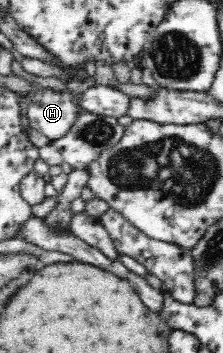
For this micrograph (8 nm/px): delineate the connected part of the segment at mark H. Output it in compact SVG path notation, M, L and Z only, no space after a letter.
M44 89L41 93L35 94L28 106L26 117L30 120L30 127L48 137L50 140L57 140L67 134L75 120L79 110L75 104L76 98L69 92L60 93L52 89Z

